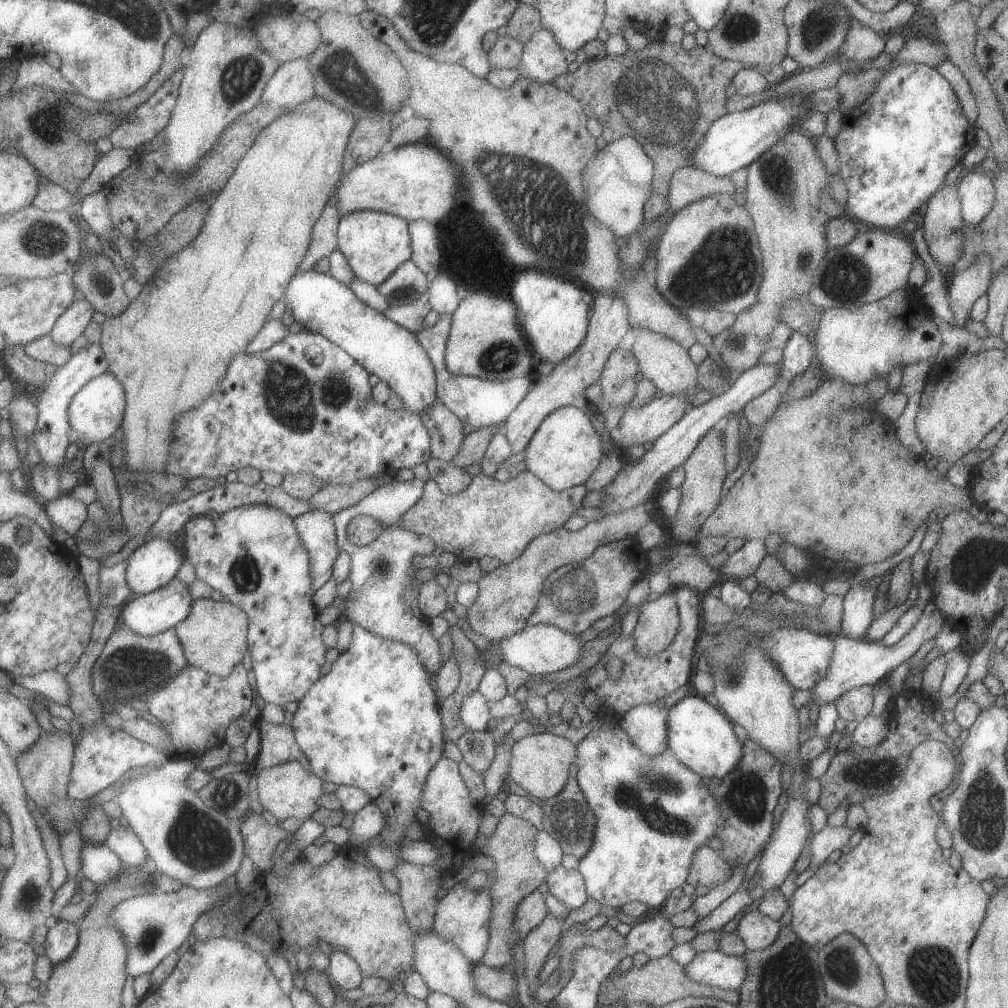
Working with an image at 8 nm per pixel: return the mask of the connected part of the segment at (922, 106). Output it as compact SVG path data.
M904 63L885 73L877 82L875 90L871 92L869 97L859 107L853 108L844 116L842 129L834 139L840 162L839 173L837 174L844 180L849 190L848 200L844 204L847 208L846 213L871 228L878 227L890 230L898 228L906 219L909 219L908 217L918 212L922 204L942 187L942 182L944 182L948 171L952 170L956 164L961 164L965 154L976 144L976 131L976 126L966 118L964 109L952 85L935 68L922 63Z

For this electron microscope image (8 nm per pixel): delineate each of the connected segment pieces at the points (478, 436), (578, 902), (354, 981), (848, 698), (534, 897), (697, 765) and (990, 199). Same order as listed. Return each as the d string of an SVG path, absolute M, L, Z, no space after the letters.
M508 420L502 425L484 427L470 433L461 454L457 456L454 463L464 468L471 464L480 464L484 458L487 458L487 452L494 437L500 432L506 432L504 426L507 422Z
M562 863L549 873L550 892L568 908L582 908L588 900L587 888L581 869L570 870Z
M333 946L330 956L331 976L340 991L362 988L367 979L364 976L361 964L345 950Z
M870 685L854 687L836 700L837 712L848 723L856 718L864 718L872 710L873 696Z
M540 890L529 894L517 910L518 921L515 922L515 928L521 938L526 940L529 934L538 928L549 914L550 908L546 902L546 894L542 894Z
M692 692L689 697L684 698L676 706L669 708L667 722L668 748L674 751L679 761L689 766L697 775L703 778L720 778L738 768L743 755L743 742L738 738L733 723L718 708L708 703L704 696Z
M980 172L966 174L957 191L962 202L964 224L977 225L993 210L995 186L988 175Z

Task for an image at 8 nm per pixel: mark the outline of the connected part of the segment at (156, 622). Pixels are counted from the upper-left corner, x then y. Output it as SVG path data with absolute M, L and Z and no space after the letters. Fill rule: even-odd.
M174 579L168 586L148 593L130 598L125 603L123 612L122 625L133 628L144 636L165 633L170 629L188 620L193 614L195 596L193 588L178 579Z

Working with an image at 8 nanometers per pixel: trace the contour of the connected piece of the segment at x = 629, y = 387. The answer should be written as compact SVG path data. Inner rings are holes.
M614 349L606 361L599 384L603 388L602 401L605 408L622 409L628 407L637 389L639 364L632 351L626 349Z

